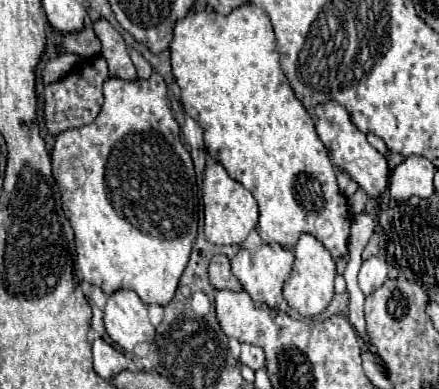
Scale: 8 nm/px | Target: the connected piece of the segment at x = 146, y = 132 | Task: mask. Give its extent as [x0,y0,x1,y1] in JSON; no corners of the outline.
[51,71,200,305]

